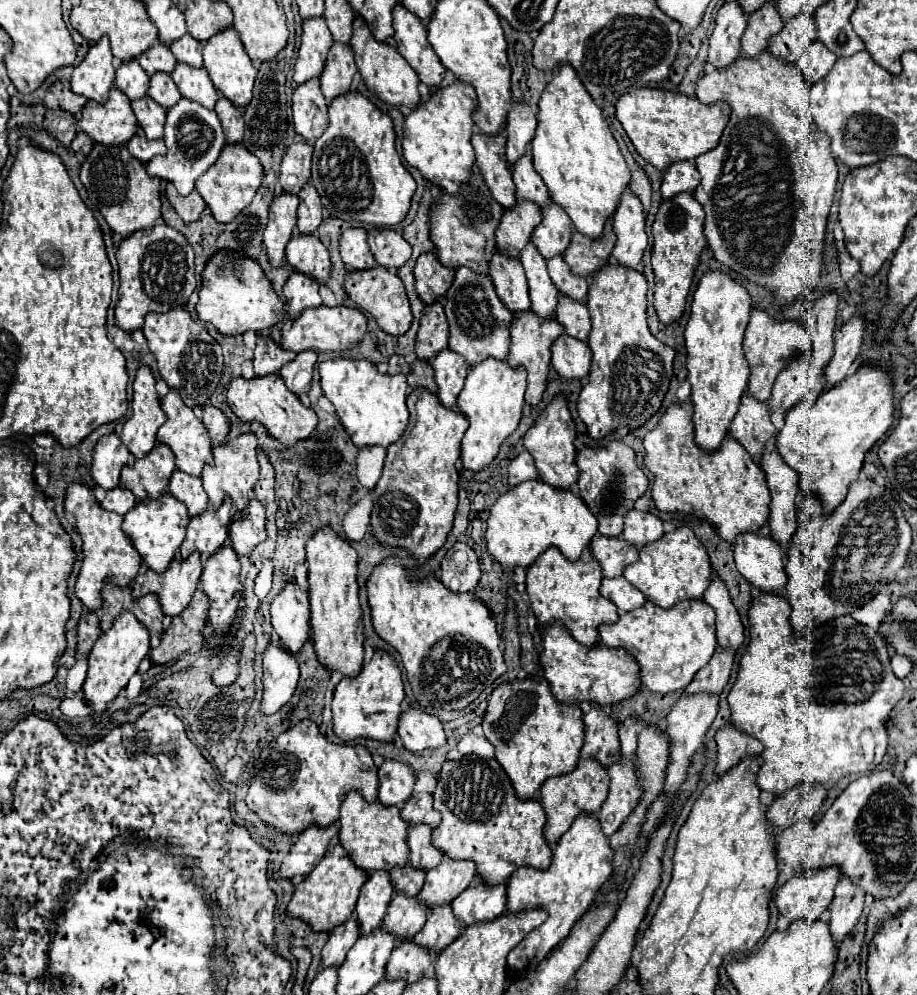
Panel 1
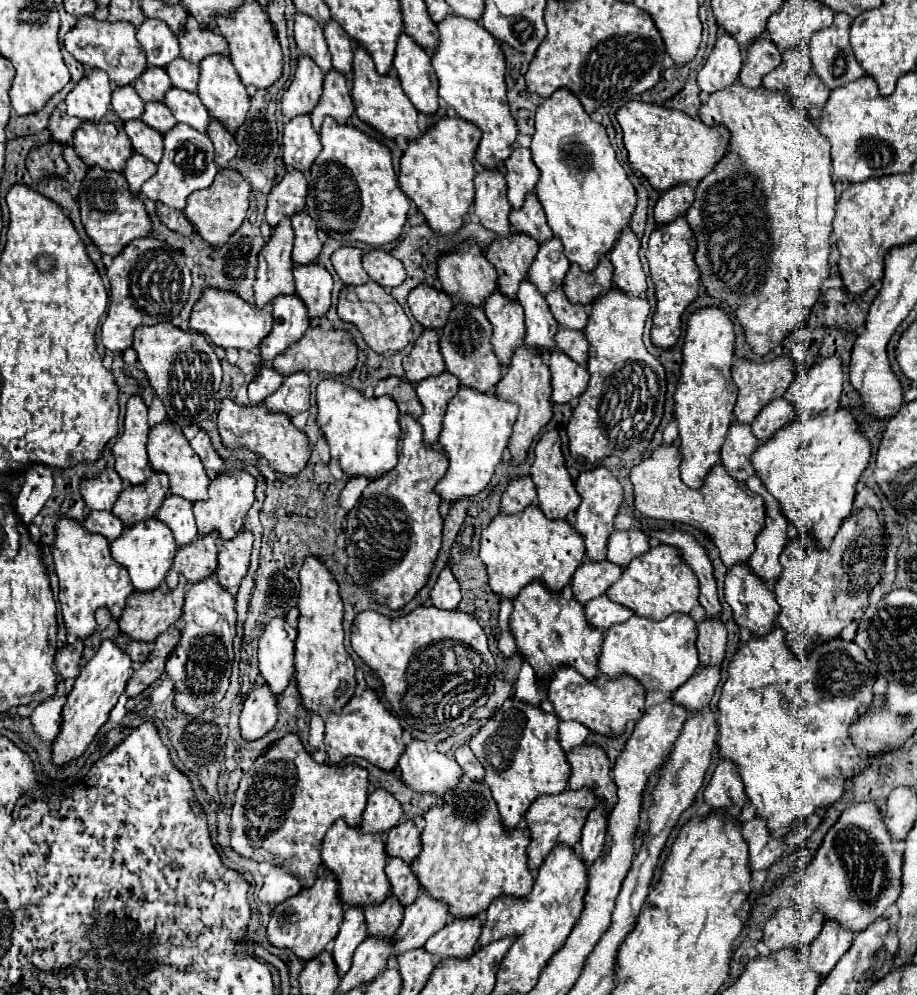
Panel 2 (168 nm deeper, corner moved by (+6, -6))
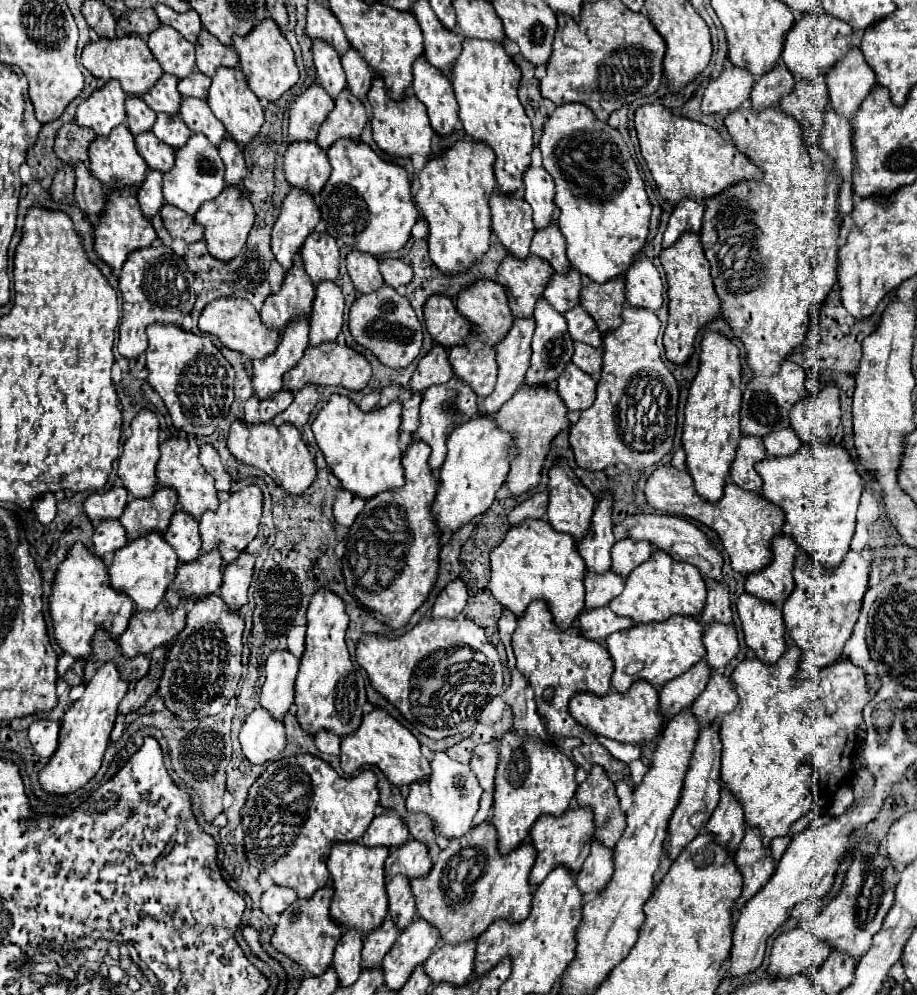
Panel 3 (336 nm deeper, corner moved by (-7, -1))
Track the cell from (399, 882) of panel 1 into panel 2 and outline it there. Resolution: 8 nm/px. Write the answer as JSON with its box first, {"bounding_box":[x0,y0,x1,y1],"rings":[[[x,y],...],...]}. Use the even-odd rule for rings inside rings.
{"bounding_box":[366,895,404,935],"rings":[[[388,895],[384,903],[368,905],[366,907],[368,935],[372,935],[372,931],[384,931],[386,935],[388,931],[396,931],[402,923],[402,911],[404,905],[400,903],[400,899],[396,899],[396,895]]]}

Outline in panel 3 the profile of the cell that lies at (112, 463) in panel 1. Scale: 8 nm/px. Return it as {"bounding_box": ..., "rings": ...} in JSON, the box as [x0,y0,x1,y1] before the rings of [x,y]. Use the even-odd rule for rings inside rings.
{"bounding_box":[83,488,127,524],"rings":[[[111,488],[105,494],[91,494],[83,502],[83,510],[91,524],[99,524],[103,520],[117,520],[123,514],[123,508],[127,504],[127,492],[119,488]]]}

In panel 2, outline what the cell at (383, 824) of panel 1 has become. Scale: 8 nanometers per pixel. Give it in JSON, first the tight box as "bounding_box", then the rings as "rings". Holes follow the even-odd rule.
{"bounding_box":[322,819,390,907],"rings":[[[338,819],[322,843],[322,861],[332,869],[340,881],[340,899],[348,905],[366,907],[370,903],[382,903],[390,893],[390,879],[384,873],[388,855],[384,853],[384,833],[366,835],[360,827],[348,825],[344,819]]]}

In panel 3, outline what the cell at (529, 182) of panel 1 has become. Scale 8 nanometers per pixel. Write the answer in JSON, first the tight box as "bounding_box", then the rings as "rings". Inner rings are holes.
{"bounding_box":[531,224,569,274],"rings":[[[557,224],[549,226],[549,230],[537,230],[531,242],[531,254],[547,260],[557,274],[569,272],[569,260],[565,258],[565,240],[561,238],[561,230]]]}

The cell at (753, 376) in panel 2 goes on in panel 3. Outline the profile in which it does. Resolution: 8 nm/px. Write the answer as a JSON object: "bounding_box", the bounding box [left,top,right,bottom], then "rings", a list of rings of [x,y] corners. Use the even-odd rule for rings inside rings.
{"bounding_box":[741,360,807,438],"rings":[[[785,360],[781,364],[781,372],[775,376],[753,376],[743,392],[741,404],[741,434],[763,438],[771,432],[789,426],[789,410],[807,396],[805,390],[805,372],[801,366]]]}

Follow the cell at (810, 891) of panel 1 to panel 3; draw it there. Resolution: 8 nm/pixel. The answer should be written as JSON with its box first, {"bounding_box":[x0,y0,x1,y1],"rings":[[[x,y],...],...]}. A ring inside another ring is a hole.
{"bounding_box":[769,928,829,978],"rings":[[[795,928],[781,934],[771,948],[769,972],[775,978],[789,978],[793,974],[807,972],[813,966],[821,966],[829,956],[829,946],[817,942],[807,930]]]}

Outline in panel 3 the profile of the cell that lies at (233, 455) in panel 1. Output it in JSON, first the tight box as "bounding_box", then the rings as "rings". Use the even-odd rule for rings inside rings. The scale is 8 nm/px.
{"bounding_box":[199,486,263,564],"rings":[[[247,486],[241,492],[229,494],[229,498],[219,504],[217,512],[205,512],[199,520],[201,552],[209,552],[209,550],[217,548],[223,564],[231,564],[255,538],[255,534],[259,530],[261,512],[263,512],[263,494],[257,486]]]}

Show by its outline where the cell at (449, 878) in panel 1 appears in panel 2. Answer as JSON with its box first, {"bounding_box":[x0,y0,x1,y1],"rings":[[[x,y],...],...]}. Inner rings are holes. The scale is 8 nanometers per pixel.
{"bounding_box":[396,891,448,955],"rings":[[[428,891],[420,893],[412,905],[404,909],[402,925],[396,935],[400,935],[400,947],[396,947],[396,955],[410,951],[412,947],[422,947],[432,933],[440,931],[444,923],[448,923],[448,903],[432,897]]]}

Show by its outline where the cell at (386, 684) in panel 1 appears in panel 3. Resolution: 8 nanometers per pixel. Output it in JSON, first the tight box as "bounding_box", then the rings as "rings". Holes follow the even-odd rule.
{"bounding_box":[341,710,431,788],"rings":[[[373,710],[369,714],[365,714],[357,732],[353,736],[341,740],[343,772],[347,776],[353,776],[363,766],[377,766],[387,776],[387,780],[397,788],[411,786],[415,782],[425,782],[431,774],[429,762],[427,762],[427,758],[423,758],[417,738],[405,726],[401,726],[395,718],[391,718],[385,710]]]}

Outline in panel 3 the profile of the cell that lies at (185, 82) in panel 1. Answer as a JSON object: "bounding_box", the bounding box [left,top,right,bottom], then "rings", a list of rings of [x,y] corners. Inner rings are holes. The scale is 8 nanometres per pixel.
{"bounding_box":[179,98,225,146],"rings":[[[185,98],[181,102],[179,114],[191,132],[205,134],[213,146],[219,146],[225,138],[225,128],[221,126],[221,122],[217,122],[207,102],[199,102],[199,98]]]}

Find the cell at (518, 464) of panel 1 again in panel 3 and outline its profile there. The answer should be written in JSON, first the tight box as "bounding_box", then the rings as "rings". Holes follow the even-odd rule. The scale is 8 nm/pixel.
{"bounding_box":[507,492,547,526],"rings":[[[537,492],[533,496],[529,496],[523,504],[519,504],[517,508],[513,508],[507,516],[511,526],[517,526],[529,518],[537,520],[537,518],[545,518],[545,510],[547,510],[547,494],[545,492]]]}

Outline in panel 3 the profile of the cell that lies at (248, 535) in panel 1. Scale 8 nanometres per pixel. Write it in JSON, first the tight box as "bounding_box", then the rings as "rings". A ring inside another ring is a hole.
{"bounding_box":[219,552,255,612],"rings":[[[243,552],[237,562],[231,562],[223,570],[223,584],[219,590],[221,600],[227,604],[229,610],[237,612],[247,604],[247,590],[253,576],[253,562],[255,558]]]}

